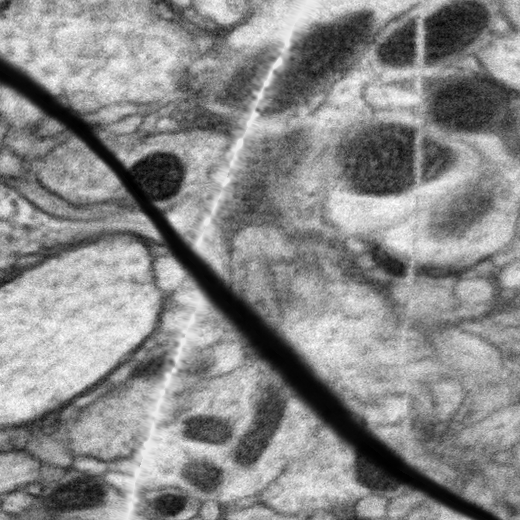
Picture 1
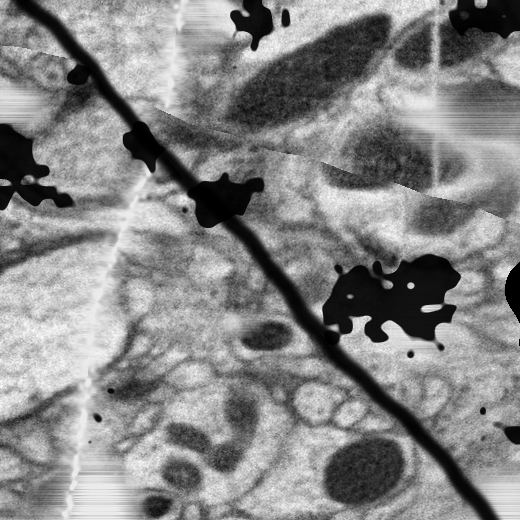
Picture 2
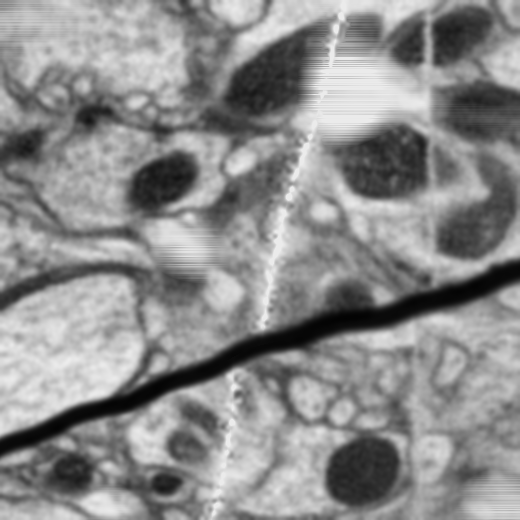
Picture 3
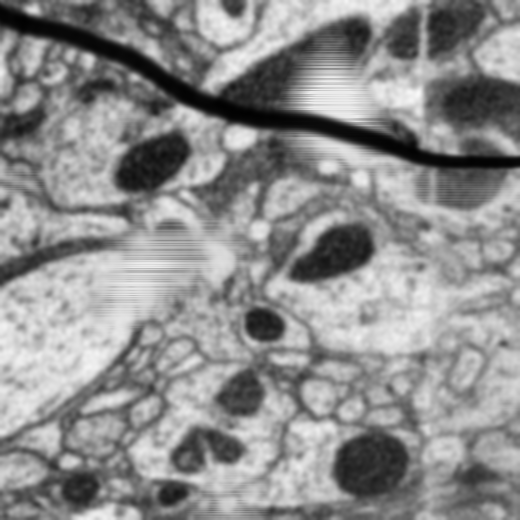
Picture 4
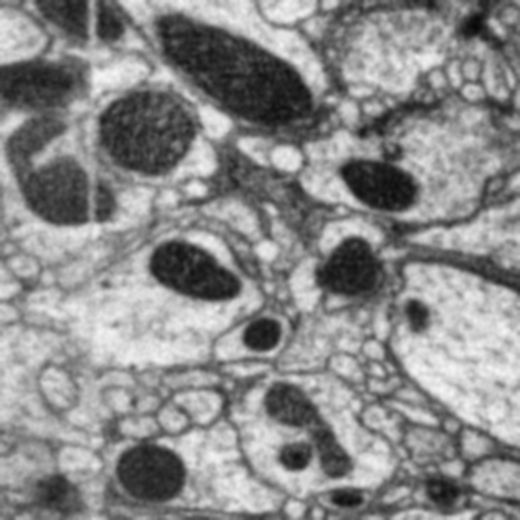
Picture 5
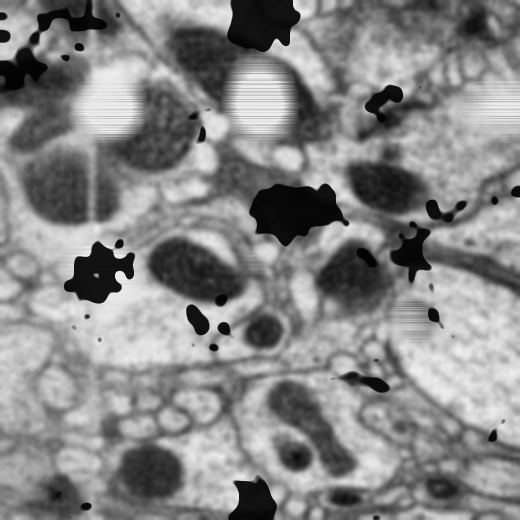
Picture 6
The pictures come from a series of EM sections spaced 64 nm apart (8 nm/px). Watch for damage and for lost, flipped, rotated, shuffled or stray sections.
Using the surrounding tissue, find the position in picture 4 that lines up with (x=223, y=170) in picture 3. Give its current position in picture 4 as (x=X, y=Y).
(x=222, y=145)

